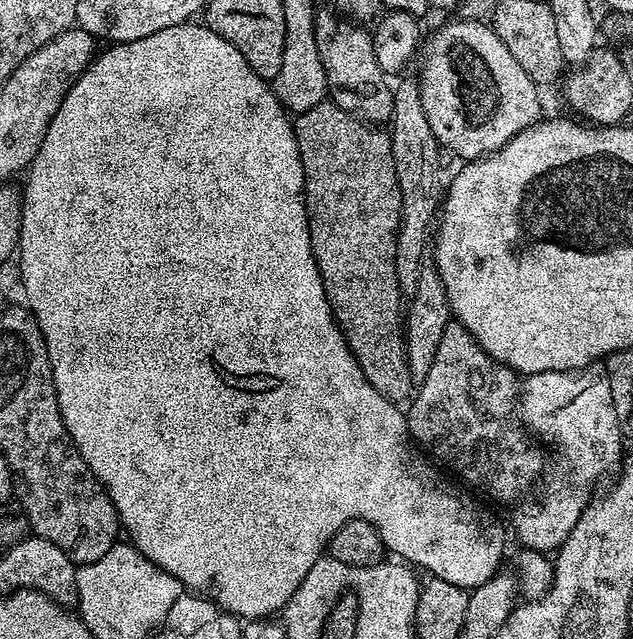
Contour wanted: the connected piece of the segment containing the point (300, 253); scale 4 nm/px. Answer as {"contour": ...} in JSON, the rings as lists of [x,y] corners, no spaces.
{"contour":[[[201,22],[167,26],[167,30],[147,34],[147,38],[139,38],[135,42],[126,44],[113,44],[106,48],[109,48],[106,52],[105,49],[98,51],[91,63],[83,70],[81,77],[73,82],[71,90],[67,90],[55,118],[51,118],[51,126],[47,126],[47,134],[43,138],[43,146],[39,146],[39,154],[35,154],[33,163],[27,169],[21,201],[19,257],[21,256],[21,284],[25,287],[26,298],[29,299],[27,307],[39,322],[39,330],[43,334],[47,346],[51,374],[55,382],[55,394],[59,402],[59,414],[67,426],[67,434],[71,434],[79,454],[83,454],[83,462],[87,462],[91,474],[95,474],[95,478],[107,490],[117,511],[120,527],[123,529],[124,535],[125,532],[129,535],[126,536],[128,543],[132,544],[138,552],[142,552],[148,560],[155,562],[155,566],[167,570],[167,574],[174,576],[182,589],[203,596],[206,600],[212,600],[218,608],[230,612],[232,616],[245,622],[257,620],[260,616],[269,616],[272,612],[280,613],[291,598],[291,594],[295,594],[295,590],[299,590],[299,582],[303,582],[303,578],[307,578],[307,570],[311,570],[311,566],[315,566],[315,562],[321,559],[335,530],[339,530],[339,526],[347,526],[347,522],[352,520],[362,520],[370,524],[394,557],[400,558],[410,565],[418,564],[419,567],[426,568],[430,577],[443,582],[451,582],[466,590],[483,586],[483,582],[496,576],[502,567],[501,559],[505,556],[505,532],[497,520],[491,521],[489,528],[485,528],[484,522],[481,521],[480,510],[471,501],[464,500],[447,481],[441,480],[440,474],[436,472],[438,469],[428,459],[420,460],[413,453],[414,445],[411,443],[406,413],[402,409],[400,412],[397,409],[400,407],[394,401],[379,394],[379,390],[375,390],[375,386],[371,386],[371,382],[367,382],[363,370],[359,370],[359,366],[331,314],[331,306],[327,302],[327,294],[323,290],[323,278],[319,274],[319,266],[315,262],[315,254],[311,250],[311,234],[305,213],[303,162],[299,158],[299,146],[293,133],[294,121],[291,119],[290,113],[286,112],[285,107],[278,102],[272,87],[266,80],[259,78],[259,74],[255,74],[255,70],[251,70],[251,66],[247,66],[247,58],[243,58],[243,54],[239,54],[239,50],[235,50],[235,46],[231,46],[231,42],[227,42],[227,38],[219,38],[219,34],[215,34]]]}

